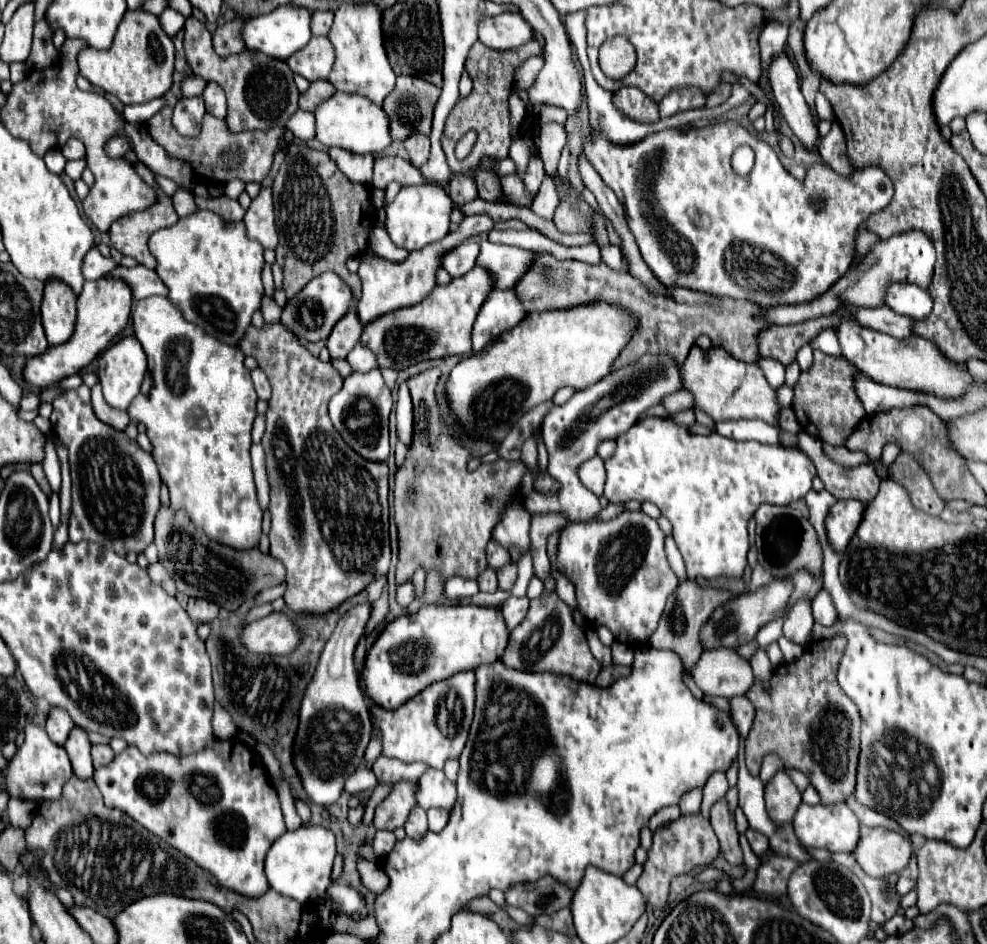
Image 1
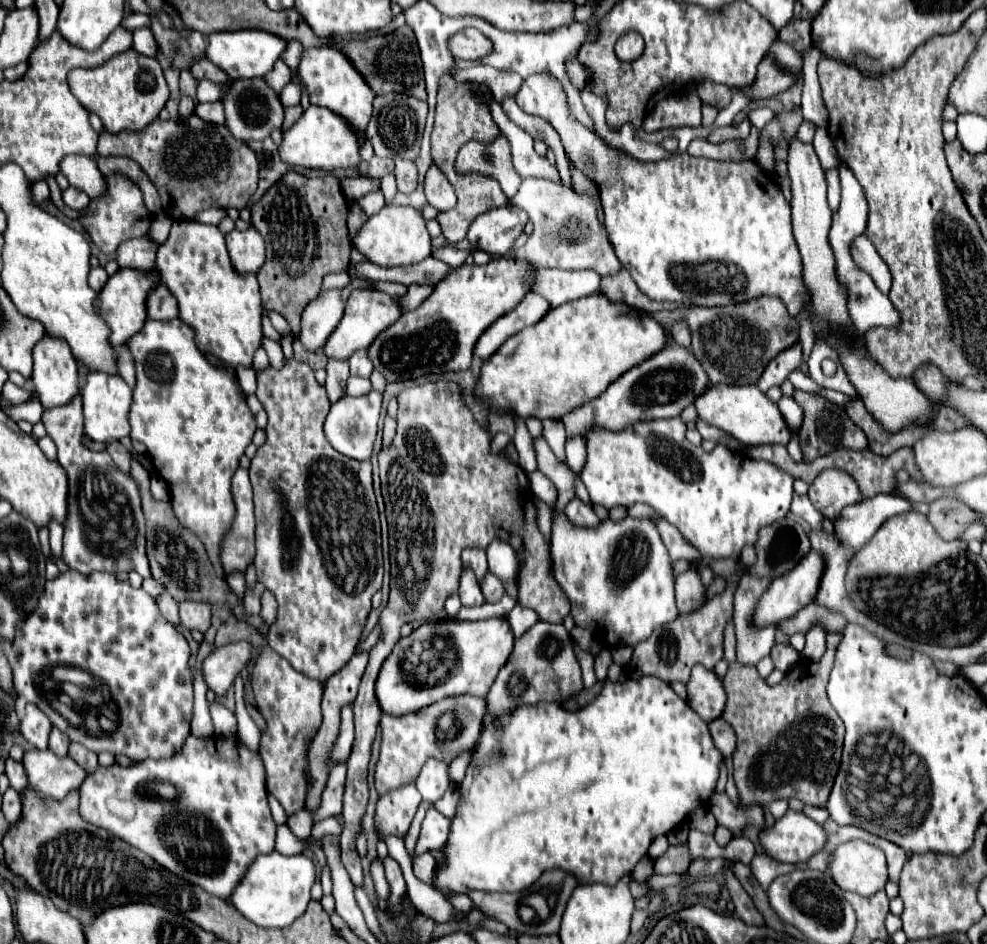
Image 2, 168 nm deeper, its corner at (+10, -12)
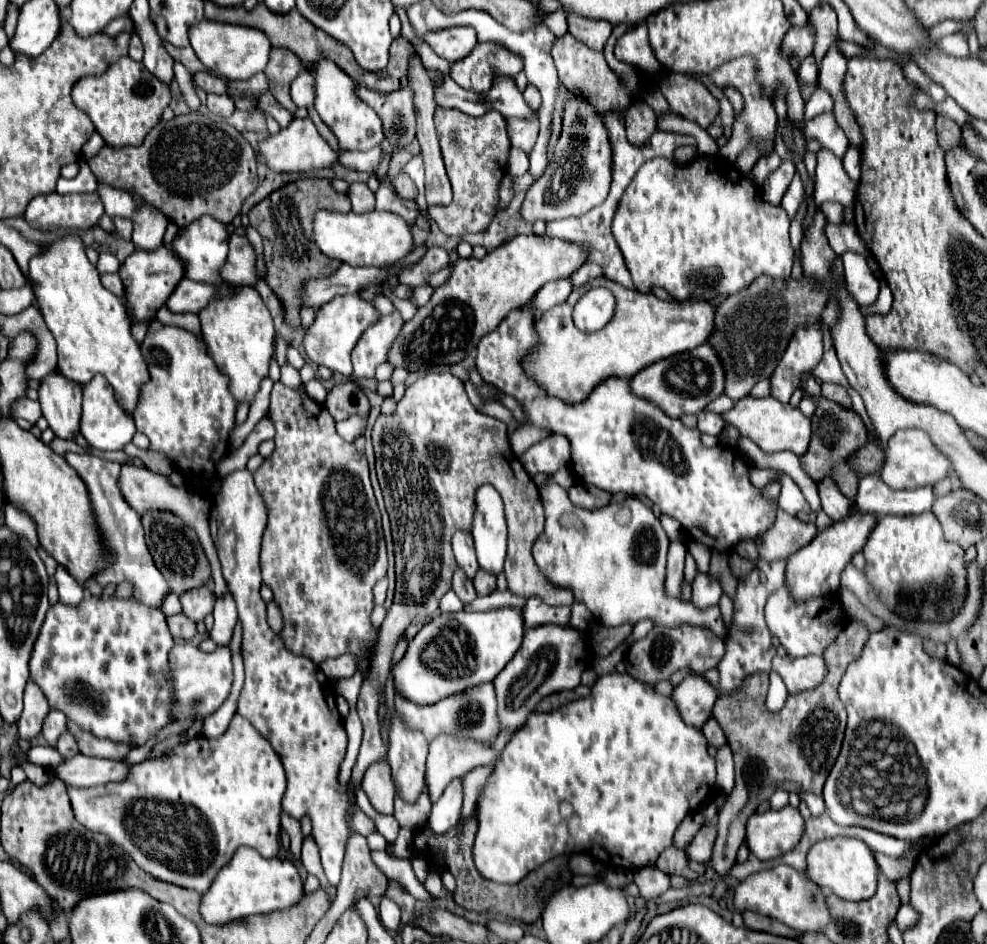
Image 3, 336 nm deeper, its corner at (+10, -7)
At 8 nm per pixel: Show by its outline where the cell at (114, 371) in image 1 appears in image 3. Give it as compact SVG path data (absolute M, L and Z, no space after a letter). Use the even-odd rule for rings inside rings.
M104 375L92 377L88 385L84 385L84 405L82 405L82 419L80 419L80 433L86 437L88 445L102 451L120 451L126 443L132 441L136 433L136 425L132 413L126 411L112 391L112 385L104 381Z

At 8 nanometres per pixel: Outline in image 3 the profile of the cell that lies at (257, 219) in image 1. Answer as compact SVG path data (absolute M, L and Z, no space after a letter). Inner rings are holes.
M240 233L230 235L228 259L220 275L232 285L256 285L256 251L254 245Z

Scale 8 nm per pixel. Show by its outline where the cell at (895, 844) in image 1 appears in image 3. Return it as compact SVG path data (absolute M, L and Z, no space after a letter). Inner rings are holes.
M834 837L818 841L808 851L808 877L816 881L822 889L830 889L842 899L848 901L862 901L876 893L876 879L878 879L878 863L870 847L854 837Z

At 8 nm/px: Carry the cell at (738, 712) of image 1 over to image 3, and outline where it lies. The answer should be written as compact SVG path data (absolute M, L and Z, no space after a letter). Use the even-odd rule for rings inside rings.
M710 717L710 719L706 721L706 725L702 727L702 731L704 731L704 735L706 735L706 739L708 739L710 745L714 745L714 747L722 747L722 745L726 745L724 731L720 729L720 723L718 723L714 717Z

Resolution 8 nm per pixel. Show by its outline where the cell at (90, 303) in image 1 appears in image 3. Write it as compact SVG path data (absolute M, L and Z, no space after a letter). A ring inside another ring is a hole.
M162 245L160 249L154 251L134 251L132 255L126 257L126 261L120 265L118 271L122 283L124 283L124 305L130 311L132 319L136 323L144 323L156 317L156 311L164 305L172 289L176 287L176 281L184 277L184 265L180 265L178 257L172 257L168 253L168 247Z

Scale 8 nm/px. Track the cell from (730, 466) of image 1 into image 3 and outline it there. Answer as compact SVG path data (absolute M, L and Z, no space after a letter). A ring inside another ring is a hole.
M530 307L516 309L492 333L480 339L476 369L484 377L484 381L500 387L500 391L508 395L514 395L524 405L532 425L548 427L554 433L564 433L572 441L572 469L584 483L590 483L608 493L646 495L652 503L656 503L662 509L662 513L678 519L696 541L718 551L732 549L744 539L756 539L774 525L778 501L772 501L764 495L764 489L750 483L750 465L746 463L742 453L724 445L704 447L700 443L698 429L688 429L680 419L668 417L650 401L644 401L630 393L628 379L610 377L608 381L602 381L592 391L592 395L576 407L566 405L556 397L548 397L544 389L534 385L534 381L524 375L520 365L524 355L534 345L536 331L532 311Z

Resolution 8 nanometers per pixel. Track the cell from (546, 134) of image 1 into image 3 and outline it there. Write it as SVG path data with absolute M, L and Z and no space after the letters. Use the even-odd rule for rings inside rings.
M508 119L508 137L512 147L520 147L526 155L530 155L538 137L538 119Z

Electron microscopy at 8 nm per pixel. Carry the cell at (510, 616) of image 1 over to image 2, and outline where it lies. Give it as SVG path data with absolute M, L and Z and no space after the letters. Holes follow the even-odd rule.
M516 604L514 610L508 614L508 622L510 622L510 626L512 626L514 636L520 638L528 628L532 628L536 622L540 622L540 616L538 616L534 610Z

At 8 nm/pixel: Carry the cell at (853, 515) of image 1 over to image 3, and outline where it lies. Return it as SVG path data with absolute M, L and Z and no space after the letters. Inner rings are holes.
M866 475L860 479L854 511L872 515L918 515L930 511L932 503L934 495L930 487L916 491L894 491L880 481L878 475Z

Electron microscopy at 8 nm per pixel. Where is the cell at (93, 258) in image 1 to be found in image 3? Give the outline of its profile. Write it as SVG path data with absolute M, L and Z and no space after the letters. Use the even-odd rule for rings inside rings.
M104 273L104 275L100 275L100 279L102 279L102 285L104 285L108 291L112 291L112 293L118 295L118 297L122 297L124 287L122 287L122 281L120 281L118 273Z

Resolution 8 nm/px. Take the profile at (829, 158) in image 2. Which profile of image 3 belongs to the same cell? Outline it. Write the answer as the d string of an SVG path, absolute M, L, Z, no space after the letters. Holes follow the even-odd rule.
M822 147L816 151L816 191L814 191L814 201L816 205L822 205L822 201L840 201L842 205L854 205L856 200L856 189L858 183L852 181L842 163L838 161L830 149ZM830 161L830 163L826 163Z

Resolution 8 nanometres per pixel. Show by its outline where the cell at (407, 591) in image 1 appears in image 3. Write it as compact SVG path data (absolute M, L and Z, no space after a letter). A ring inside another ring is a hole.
M342 655L338 659L328 659L324 661L324 665L320 665L320 669L328 675L328 677L336 677L336 679L346 679L352 677L356 671L354 665L354 657L352 655ZM352 671L352 673L350 673Z

